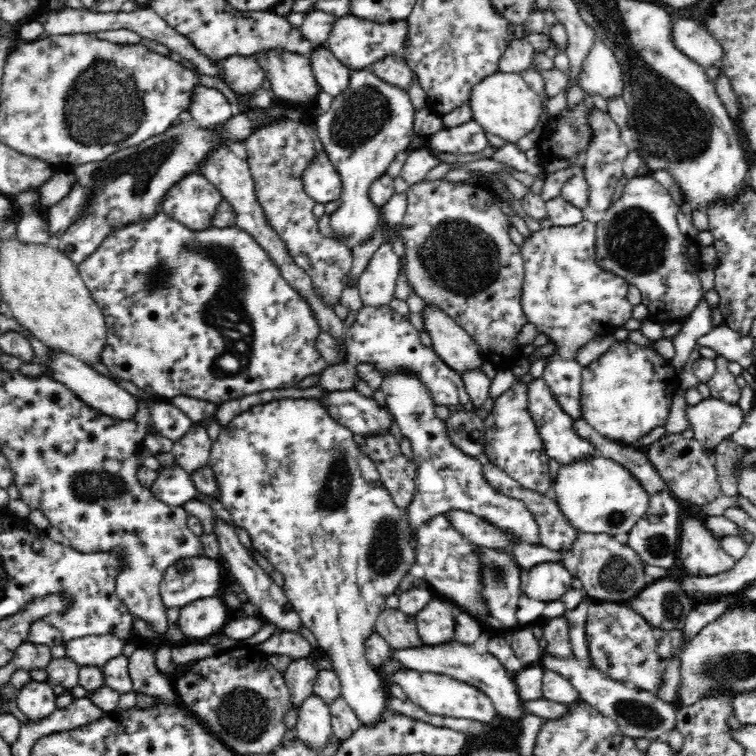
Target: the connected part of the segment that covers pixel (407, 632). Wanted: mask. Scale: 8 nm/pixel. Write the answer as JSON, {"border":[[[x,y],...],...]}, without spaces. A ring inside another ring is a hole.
{"border":[[[386,608],[378,616],[373,631],[378,633],[392,649],[424,645],[419,639],[415,617],[404,614],[400,609]]]}

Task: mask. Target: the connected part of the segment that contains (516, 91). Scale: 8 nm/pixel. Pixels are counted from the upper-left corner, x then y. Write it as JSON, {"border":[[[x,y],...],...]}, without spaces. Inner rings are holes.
{"border":[[[498,72],[472,88],[470,107],[474,113],[474,120],[485,131],[500,136],[507,143],[515,144],[520,138],[534,132],[536,126],[540,124],[544,108],[547,108],[547,101],[530,88],[520,75]]]}

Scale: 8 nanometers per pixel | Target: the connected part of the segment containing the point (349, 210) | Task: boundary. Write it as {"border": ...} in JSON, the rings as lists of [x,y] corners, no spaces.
{"border":[[[362,70],[352,72],[347,89],[333,98],[327,112],[314,116],[323,152],[327,154],[341,178],[338,208],[329,214],[329,228],[332,229],[333,236],[331,239],[345,246],[349,252],[353,253],[360,246],[374,242],[380,228],[385,230],[381,208],[372,201],[370,190],[380,176],[387,174],[388,166],[396,160],[396,156],[410,148],[410,142],[415,134],[413,131],[415,112],[408,92],[386,84],[370,70]]]}

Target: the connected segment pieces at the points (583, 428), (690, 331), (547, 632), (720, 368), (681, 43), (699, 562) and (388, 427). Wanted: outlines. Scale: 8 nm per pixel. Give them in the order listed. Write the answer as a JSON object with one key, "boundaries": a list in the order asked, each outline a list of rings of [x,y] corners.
{"boundaries":[[[[584,419],[575,421],[575,428],[580,436],[588,438],[599,449],[600,457],[612,458],[632,472],[632,475],[651,496],[656,496],[660,492],[670,492],[672,495],[666,482],[660,477],[648,457],[641,454],[636,448],[624,446],[602,437]]],[[[702,298],[700,304],[682,322],[678,333],[671,338],[676,358],[670,361],[678,373],[681,372],[684,364],[686,364],[686,359],[693,351],[700,336],[708,334],[715,327],[712,320],[712,312],[713,310],[708,307],[705,299]]],[[[552,618],[542,622],[543,636],[547,640],[547,647],[544,655],[556,660],[572,660],[576,658],[576,653],[570,643],[570,633],[568,621],[562,618]]],[[[717,353],[714,358],[716,372],[714,376],[707,382],[710,391],[710,397],[728,402],[728,404],[739,404],[741,388],[735,381],[735,376],[728,369],[729,360]]],[[[676,19],[672,26],[672,39],[683,54],[705,69],[721,67],[724,47],[708,32],[702,20]]],[[[685,517],[682,520],[682,532],[679,558],[682,564],[693,574],[699,577],[716,576],[722,572],[732,570],[737,560],[729,556],[721,548],[720,538],[714,536],[712,532],[705,526],[704,521],[699,521],[692,517]]],[[[331,391],[322,398],[328,413],[339,424],[346,426],[357,440],[366,447],[367,439],[391,434],[395,423],[388,406],[381,406],[374,397],[358,391]]]]}

